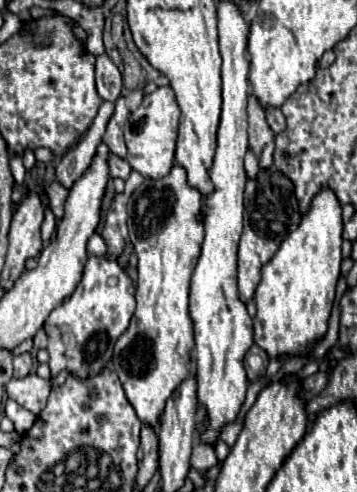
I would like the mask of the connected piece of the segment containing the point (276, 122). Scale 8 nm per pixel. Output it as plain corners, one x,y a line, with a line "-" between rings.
270,108
270,110
268,110
266,120
268,120
268,124
270,124
270,128
272,128
272,132
274,132
274,134
278,134
278,132
282,132
282,130
286,128
284,114
282,114
278,108

